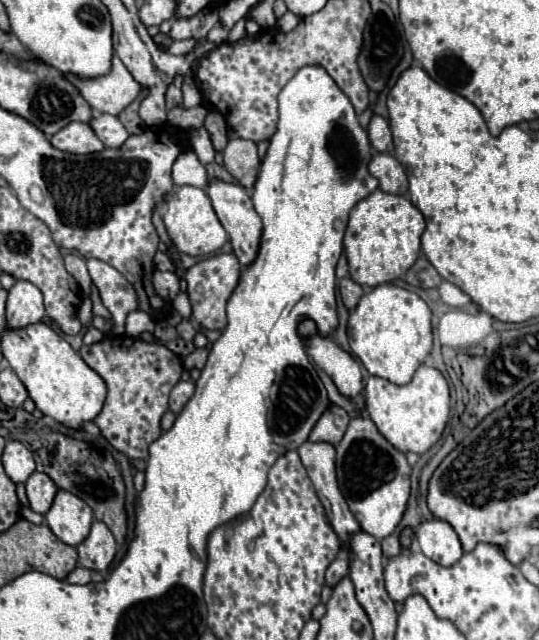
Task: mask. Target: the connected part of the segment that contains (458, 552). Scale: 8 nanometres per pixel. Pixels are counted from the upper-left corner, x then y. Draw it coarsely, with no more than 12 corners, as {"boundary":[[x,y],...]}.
{"boundary":[[440,518],[416,530],[422,552],[442,566],[464,554],[454,528]]}

